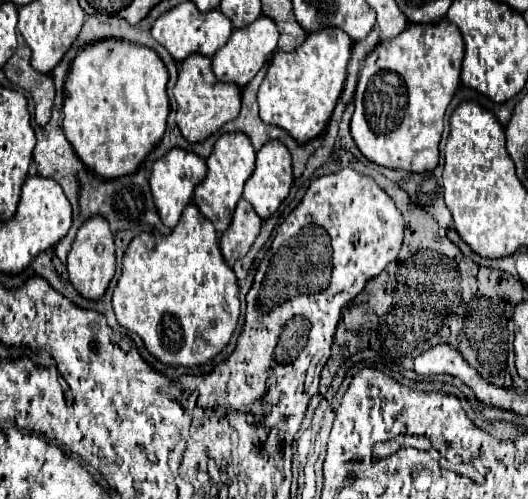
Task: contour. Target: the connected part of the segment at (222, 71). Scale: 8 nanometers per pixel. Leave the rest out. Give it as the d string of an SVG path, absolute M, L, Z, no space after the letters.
M260 16L250 26L234 30L228 44L224 44L224 48L220 48L220 52L216 52L216 56L212 58L212 70L216 78L220 82L232 82L244 88L258 74L258 70L270 60L270 56L276 50L276 42L278 42L278 28L274 20L268 20L266 16Z

